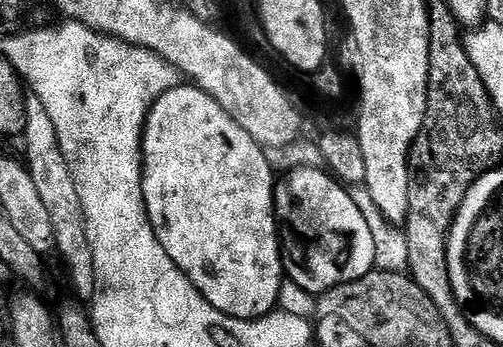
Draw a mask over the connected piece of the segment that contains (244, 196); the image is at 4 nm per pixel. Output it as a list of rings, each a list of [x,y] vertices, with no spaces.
[[[179,83],[172,91],[168,91],[150,109],[146,116],[146,127],[142,131],[142,201],[146,204],[146,217],[168,259],[182,274],[196,287],[196,291],[216,311],[241,321],[255,321],[258,317],[266,317],[275,312],[280,287],[284,280],[282,255],[280,252],[280,237],[278,222],[274,216],[274,187],[276,176],[270,170],[270,163],[266,159],[263,148],[253,141],[244,131],[226,114],[224,107],[216,103],[204,90],[193,83]]]

